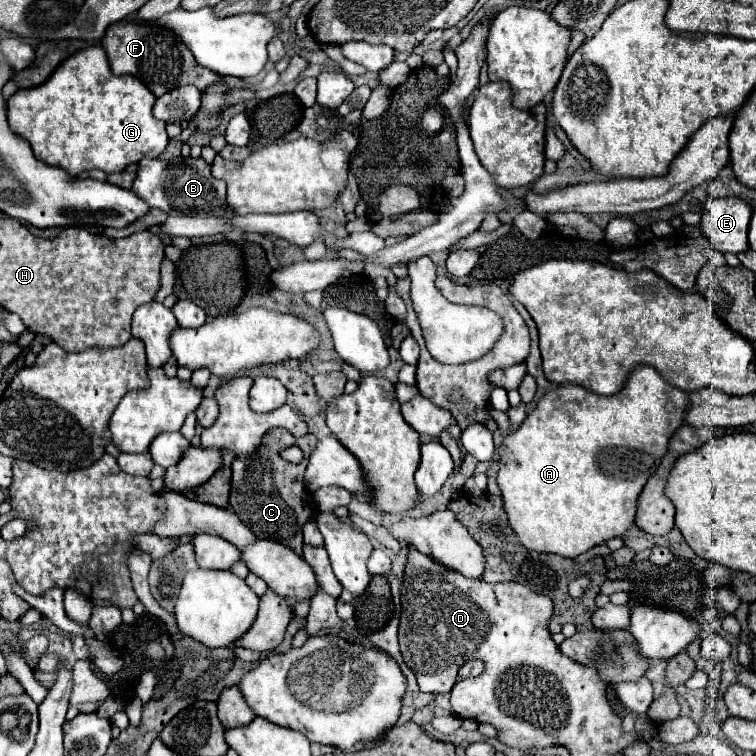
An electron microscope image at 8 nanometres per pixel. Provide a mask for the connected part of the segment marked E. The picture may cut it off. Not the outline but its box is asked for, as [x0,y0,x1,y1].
[700,198,752,254]

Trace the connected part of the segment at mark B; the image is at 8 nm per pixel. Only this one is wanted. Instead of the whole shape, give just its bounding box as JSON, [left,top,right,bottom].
[130,158,226,216]

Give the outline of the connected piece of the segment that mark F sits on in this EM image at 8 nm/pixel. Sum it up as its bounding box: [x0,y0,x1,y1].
[100,18,220,98]

